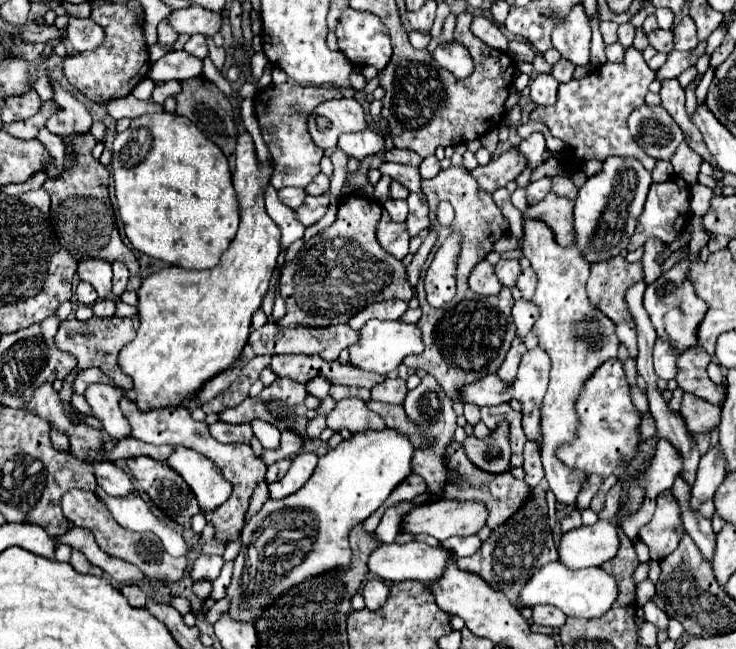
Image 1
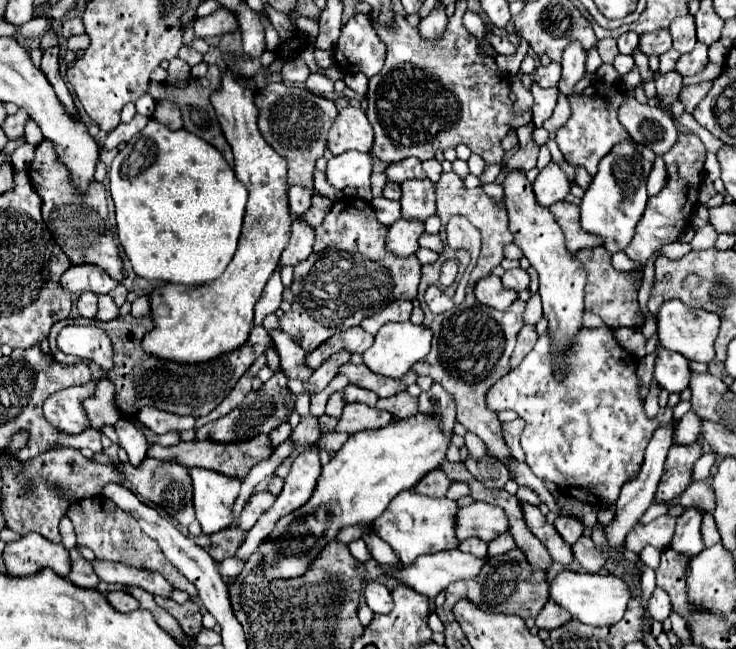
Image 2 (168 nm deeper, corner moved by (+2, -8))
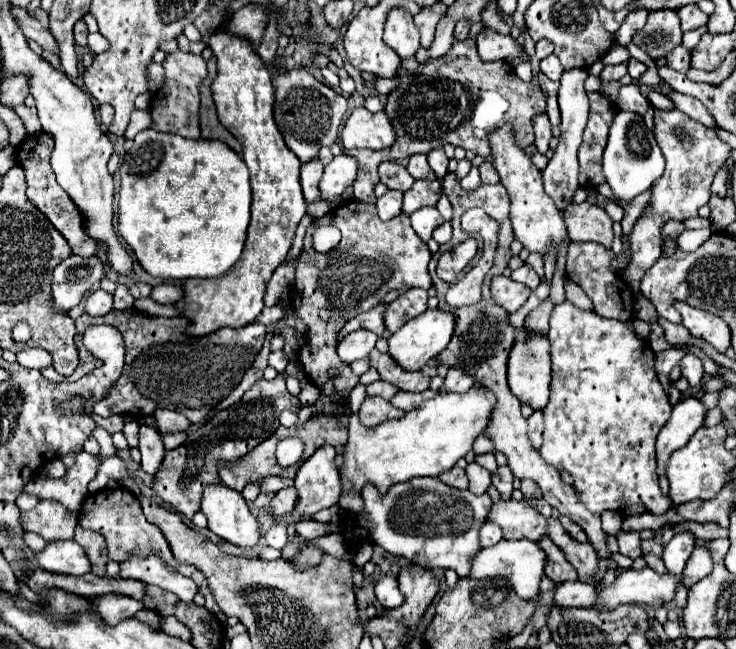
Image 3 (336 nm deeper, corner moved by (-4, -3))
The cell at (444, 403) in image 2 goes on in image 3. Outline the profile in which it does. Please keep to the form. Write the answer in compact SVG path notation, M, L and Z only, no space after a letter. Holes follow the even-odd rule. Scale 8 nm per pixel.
M450 369L444 377L440 393L464 393L474 385L474 379L466 375L462 369Z

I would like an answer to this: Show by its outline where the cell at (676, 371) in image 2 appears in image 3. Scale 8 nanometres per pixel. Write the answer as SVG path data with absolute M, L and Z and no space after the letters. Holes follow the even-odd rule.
M684 355L680 359L680 369L682 369L682 377L688 379L690 387L696 387L702 383L704 369L702 369L702 361L696 355Z

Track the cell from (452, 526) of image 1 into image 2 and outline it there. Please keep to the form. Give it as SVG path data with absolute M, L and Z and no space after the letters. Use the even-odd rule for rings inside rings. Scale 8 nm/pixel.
M474 502L472 506L460 508L458 512L456 534L460 540L478 536L484 542L490 542L508 530L510 530L508 516L500 506L492 506L486 502Z

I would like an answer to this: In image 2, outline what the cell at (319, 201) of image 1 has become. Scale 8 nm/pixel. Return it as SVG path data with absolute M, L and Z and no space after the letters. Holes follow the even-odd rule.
M294 220L294 230L290 236L290 244L288 248L282 252L278 266L296 266L302 260L306 260L312 252L312 244L314 244L314 228L310 228L304 222Z

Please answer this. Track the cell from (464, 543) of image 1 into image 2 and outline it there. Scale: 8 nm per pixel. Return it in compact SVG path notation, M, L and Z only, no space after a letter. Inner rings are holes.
M466 538L462 544L460 544L460 550L462 552L470 552L474 556L484 556L486 550L488 550L488 544L480 538Z

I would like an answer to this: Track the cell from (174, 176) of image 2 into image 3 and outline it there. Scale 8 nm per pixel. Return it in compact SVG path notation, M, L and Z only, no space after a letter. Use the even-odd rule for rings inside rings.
M146 129L134 137L132 149L124 155L124 161L120 165L120 177L122 177L122 185L120 185L120 203L118 203L118 233L132 247L138 263L142 265L146 273L150 273L152 277L160 277L160 279L190 279L190 277L206 279L206 277L224 275L238 261L244 241L246 241L246 229L251 219L252 190L246 163L230 147L224 147L224 143L220 141L210 141L210 139L194 141L194 139L184 139L172 133Z

